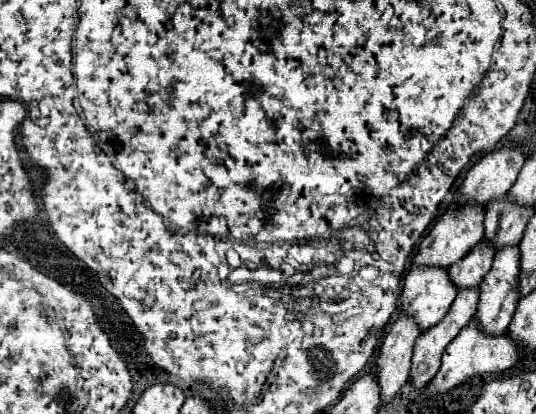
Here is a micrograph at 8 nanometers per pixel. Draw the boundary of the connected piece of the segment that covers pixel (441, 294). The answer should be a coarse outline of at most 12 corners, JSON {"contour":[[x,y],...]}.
{"contour":[[413,267],[401,311],[421,331],[439,323],[457,291],[447,269]]}

